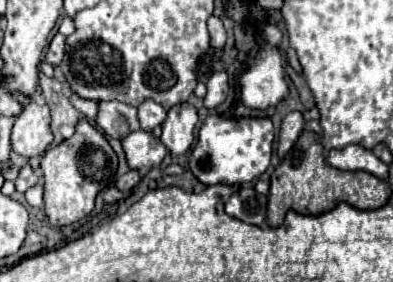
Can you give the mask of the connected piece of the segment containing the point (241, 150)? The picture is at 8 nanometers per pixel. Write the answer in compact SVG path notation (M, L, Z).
M210 114L198 130L198 144L190 152L190 172L206 186L252 182L270 166L272 140L274 128L270 118L222 118Z

